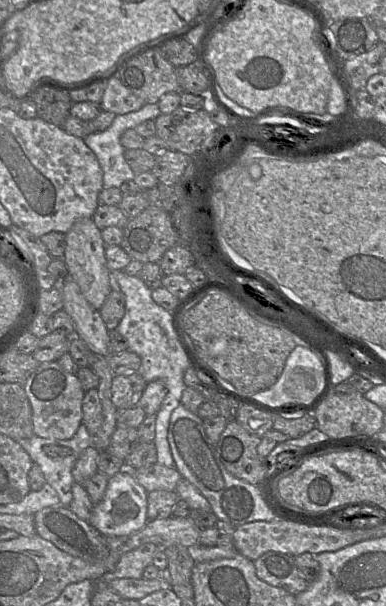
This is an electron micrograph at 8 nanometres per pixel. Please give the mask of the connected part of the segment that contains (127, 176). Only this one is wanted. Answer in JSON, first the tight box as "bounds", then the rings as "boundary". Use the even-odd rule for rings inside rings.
{"bounds":[83,103,161,188],"boundary":[[[158,103],[146,104],[140,110],[116,115],[112,124],[102,132],[93,132],[83,140],[96,155],[103,171],[103,188],[117,187],[135,177],[127,163],[125,148],[120,143],[122,134],[147,120],[161,115]]]}

